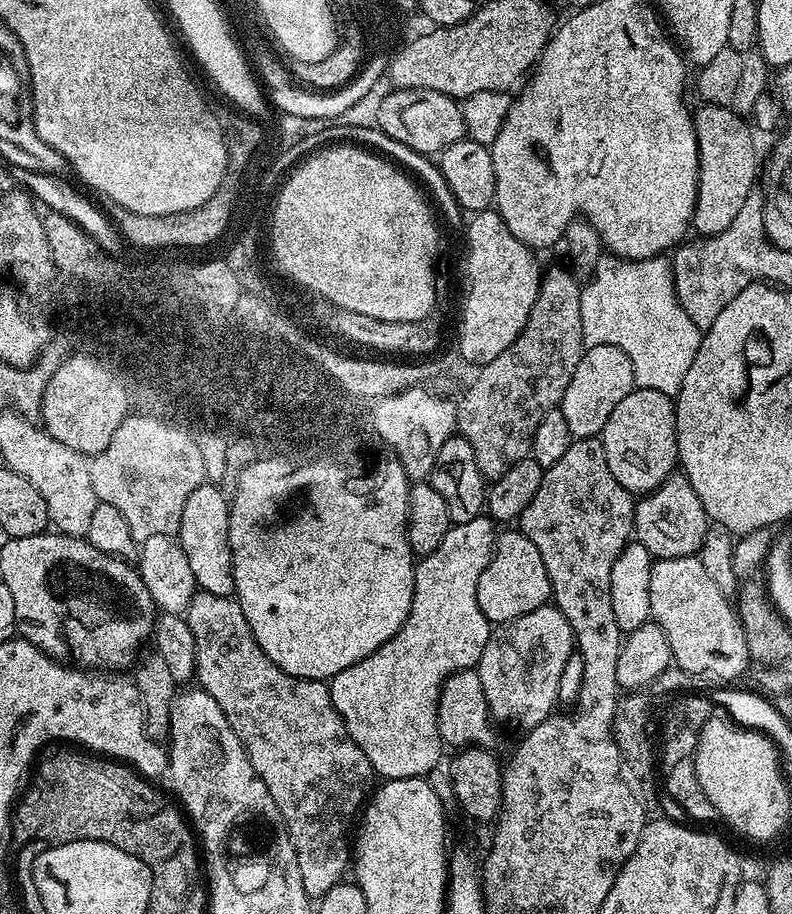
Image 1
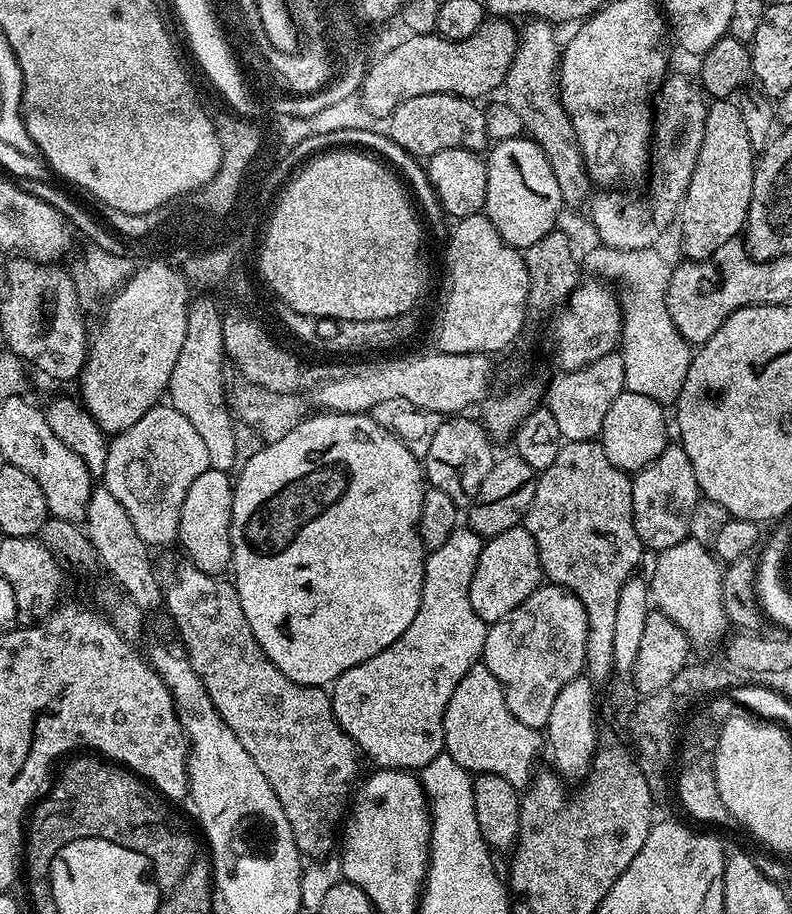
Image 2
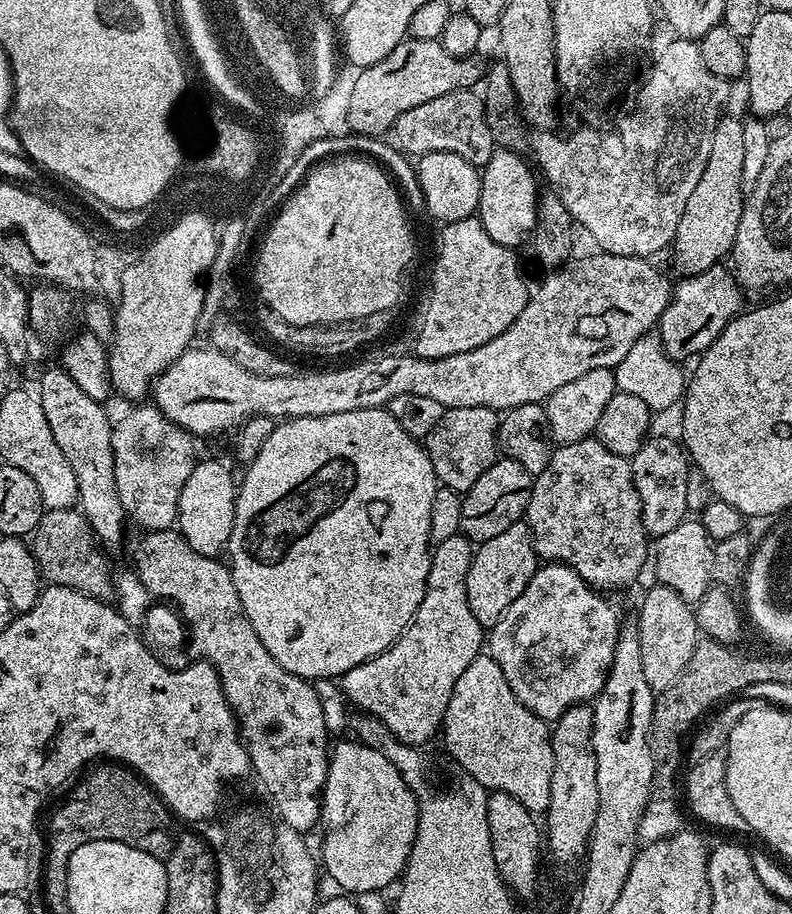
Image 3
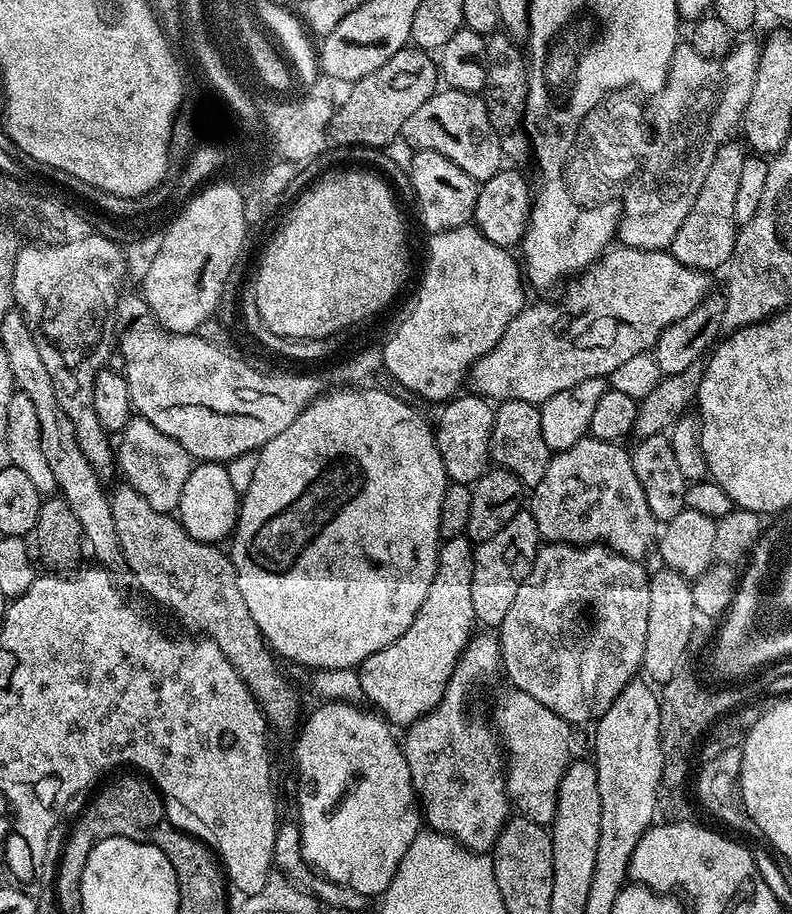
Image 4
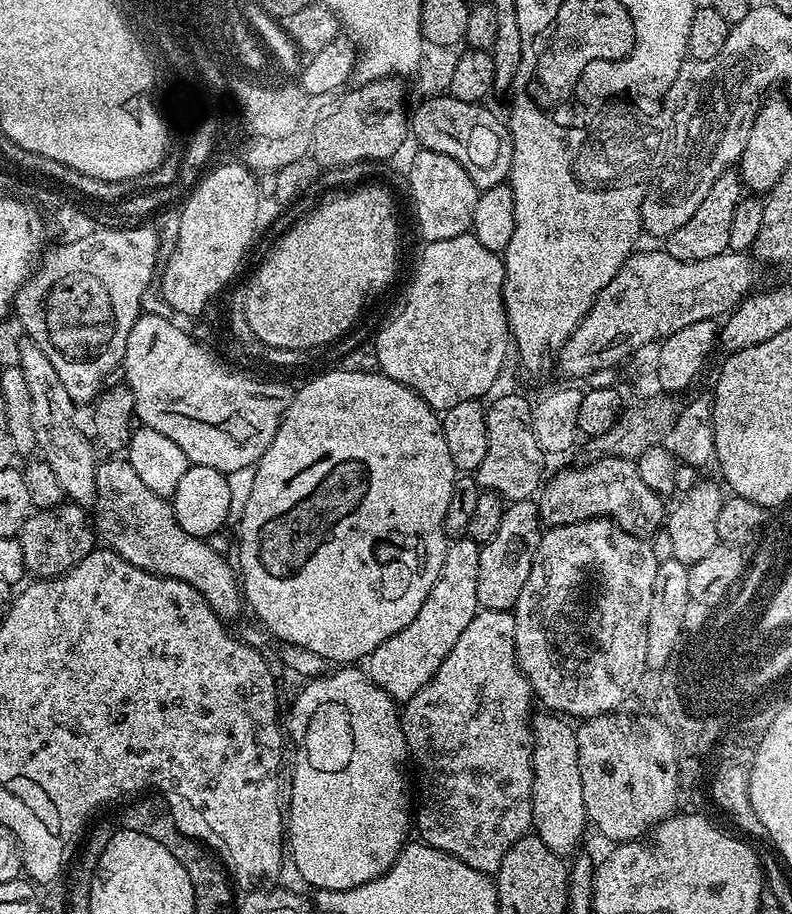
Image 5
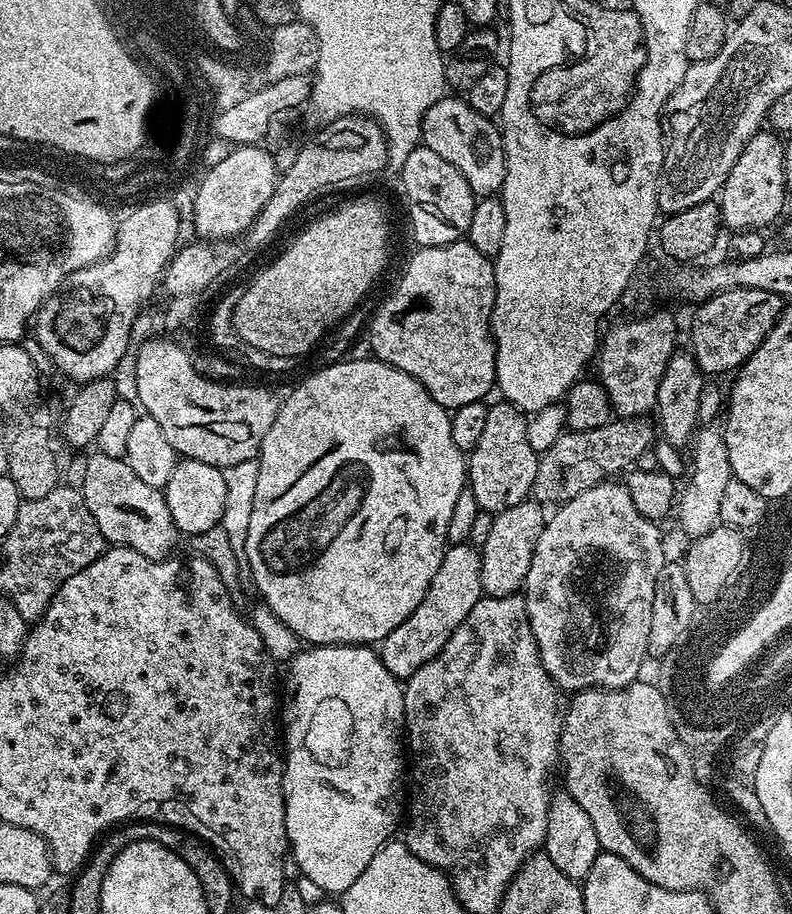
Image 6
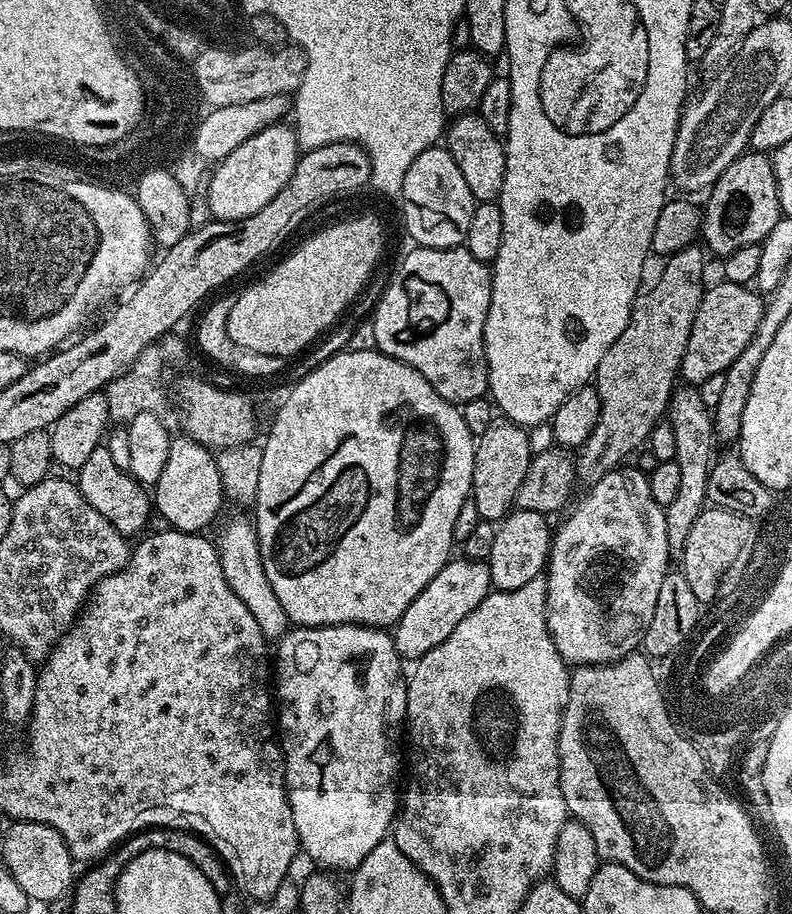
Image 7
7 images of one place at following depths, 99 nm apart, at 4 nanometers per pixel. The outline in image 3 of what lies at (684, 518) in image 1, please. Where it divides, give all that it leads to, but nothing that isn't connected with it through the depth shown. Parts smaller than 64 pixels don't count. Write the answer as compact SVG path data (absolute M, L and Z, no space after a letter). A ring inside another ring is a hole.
M649 435L639 450L630 458L632 477L642 502L642 526L649 537L659 538L670 534L689 515L686 506L686 482L690 461L684 445L672 436Z

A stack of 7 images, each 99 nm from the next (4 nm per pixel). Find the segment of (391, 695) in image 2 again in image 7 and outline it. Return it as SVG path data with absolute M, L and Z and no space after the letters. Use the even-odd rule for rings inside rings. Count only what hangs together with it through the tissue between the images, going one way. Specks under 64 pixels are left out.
M467 558L449 559L447 564L430 578L426 590L406 606L406 614L394 625L391 633L392 641L396 647L396 653L400 655L401 661L415 662L423 658L427 652L434 650L438 642L446 642L450 638L450 630L488 597L489 592L493 591L492 579L487 563L482 560L469 560Z

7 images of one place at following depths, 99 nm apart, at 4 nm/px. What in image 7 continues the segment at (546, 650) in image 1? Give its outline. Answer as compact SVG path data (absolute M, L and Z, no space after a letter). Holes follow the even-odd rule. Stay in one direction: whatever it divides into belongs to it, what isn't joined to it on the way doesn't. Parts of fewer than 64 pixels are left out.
M621 466L585 492L580 505L555 529L546 565L546 626L558 654L569 666L610 664L633 655L649 631L654 606L658 606L658 589L670 571L665 505L654 498L645 473Z

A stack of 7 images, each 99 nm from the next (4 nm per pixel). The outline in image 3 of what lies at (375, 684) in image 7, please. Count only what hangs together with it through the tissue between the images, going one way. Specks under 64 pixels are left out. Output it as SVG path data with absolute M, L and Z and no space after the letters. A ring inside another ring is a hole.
M347 738L341 744L333 743L330 748L328 757L328 777L324 783L322 793L322 803L320 806L320 820L322 828L324 824L324 860L322 856L322 868L328 871L328 876L337 884L337 889L343 890L348 894L357 894L364 891L374 891L376 889L387 889L389 886L395 885L397 881L404 875L404 865L408 862L408 855L412 849L412 843L416 837L416 827L418 826L418 806L416 805L416 796L406 786L406 782L402 778L402 774L394 766L394 762L390 762L390 758L386 758L379 752L377 748L367 748L365 744L361 744L355 738Z

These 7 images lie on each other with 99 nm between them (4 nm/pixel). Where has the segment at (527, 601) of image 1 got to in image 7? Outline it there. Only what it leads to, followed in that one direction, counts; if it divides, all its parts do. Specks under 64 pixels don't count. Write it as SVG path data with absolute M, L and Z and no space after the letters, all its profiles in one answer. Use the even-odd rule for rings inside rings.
M516 508L496 524L494 546L486 561L495 591L518 590L518 586L526 586L526 582L545 571L554 535L553 529L548 529L548 520L543 512Z

